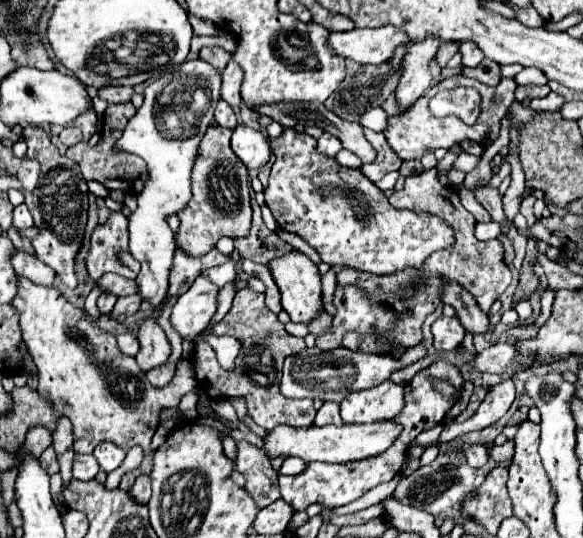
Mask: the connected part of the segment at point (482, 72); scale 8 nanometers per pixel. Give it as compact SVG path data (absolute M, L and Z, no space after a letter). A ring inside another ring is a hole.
M484 59L484 61L480 63L480 67L476 67L476 69L464 67L462 73L468 75L468 77L478 79L478 81L482 81L484 85L490 85L490 87L500 83L500 65L498 65L496 61L492 61L492 59Z

